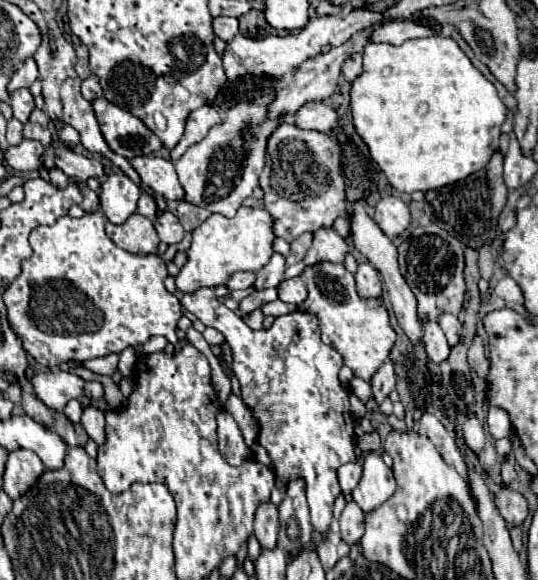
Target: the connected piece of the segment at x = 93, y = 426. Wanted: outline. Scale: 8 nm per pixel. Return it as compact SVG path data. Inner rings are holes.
M87 406L81 416L81 424L91 440L95 440L99 446L105 442L105 416L101 410Z

